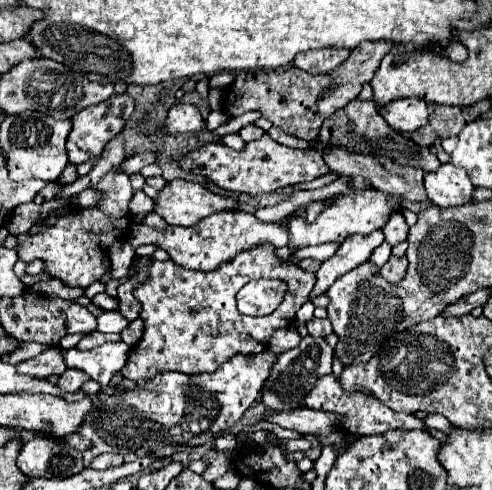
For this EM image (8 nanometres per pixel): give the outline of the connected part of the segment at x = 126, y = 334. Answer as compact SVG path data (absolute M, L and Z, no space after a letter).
M137 318L135 322L131 322L131 324L121 332L121 338L123 338L123 342L127 342L129 346L135 346L135 344L141 340L141 332L143 332L143 328L141 328L141 322L139 322L139 318Z

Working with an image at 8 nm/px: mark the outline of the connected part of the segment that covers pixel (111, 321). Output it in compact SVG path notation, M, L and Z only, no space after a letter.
M103 312L99 318L97 318L97 330L99 332L115 332L119 334L129 322L121 318L119 312Z

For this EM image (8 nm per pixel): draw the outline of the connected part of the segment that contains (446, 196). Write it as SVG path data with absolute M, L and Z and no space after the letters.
M441 164L435 172L425 172L423 184L427 198L437 206L461 206L465 202L471 202L471 194L475 188L473 184L469 184L469 176L465 176L465 172L453 164Z

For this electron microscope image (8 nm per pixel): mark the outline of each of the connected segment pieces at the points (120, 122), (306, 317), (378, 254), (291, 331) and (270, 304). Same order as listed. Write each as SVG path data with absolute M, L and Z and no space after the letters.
M115 92L113 96L109 96L109 100L77 112L71 118L73 128L71 128L71 134L67 138L67 156L69 156L69 162L71 164L83 164L83 162L89 162L91 158L99 156L99 150L103 150L103 146L115 134L119 134L123 130L123 126L127 124L127 120L133 114L133 106L135 106L135 100L129 94L125 94L125 92L117 94Z
M311 301L306 302L297 312L295 322L297 324L306 324L314 315L315 306Z
M383 242L373 254L371 254L371 260L369 262L373 262L373 264L377 264L379 268L389 260L389 256L391 256L391 244L387 244L387 242Z
M289 326L289 328L281 328L273 334L273 340L269 342L269 348L273 348L273 352L281 354L281 352L287 352L287 350L295 348L299 342L301 342L299 332L293 326Z
M253 280L237 294L237 306L247 316L267 316L283 300L285 284L281 280Z

